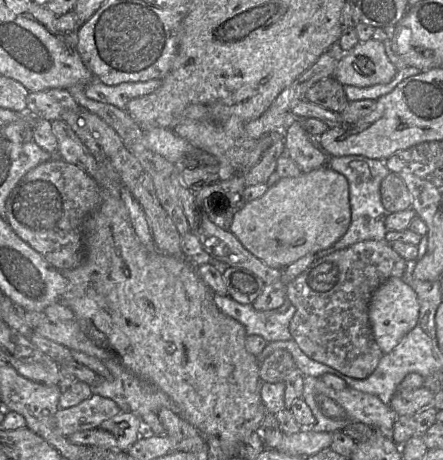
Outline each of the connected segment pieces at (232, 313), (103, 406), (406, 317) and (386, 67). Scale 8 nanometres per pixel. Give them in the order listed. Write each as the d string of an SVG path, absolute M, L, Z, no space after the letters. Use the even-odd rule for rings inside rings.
M214 294L218 309L225 315L241 323L247 336L261 336L267 343L292 339L290 322L296 309L293 305L285 313L277 310L258 311L250 304L240 304L229 296Z
M92 394L76 406L58 409L56 424L62 435L68 438L76 432L97 429L104 421L121 412L112 400Z
M391 277L373 292L368 308L369 321L374 338L384 354L392 352L404 336L416 326L419 310L416 292L401 278Z
M373 38L359 41L350 51L341 53L333 77L343 86L366 88L389 83L396 75L397 68L386 54L384 43Z

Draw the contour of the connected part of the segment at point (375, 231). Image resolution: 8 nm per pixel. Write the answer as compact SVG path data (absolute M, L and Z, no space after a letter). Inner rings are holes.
M362 155L328 157L328 166L344 175L349 182L349 200L351 207L351 223L346 233L331 247L318 253L318 258L345 249L365 240L384 240L387 229L385 220L390 214L381 201L380 185L391 172L385 160L369 159Z

